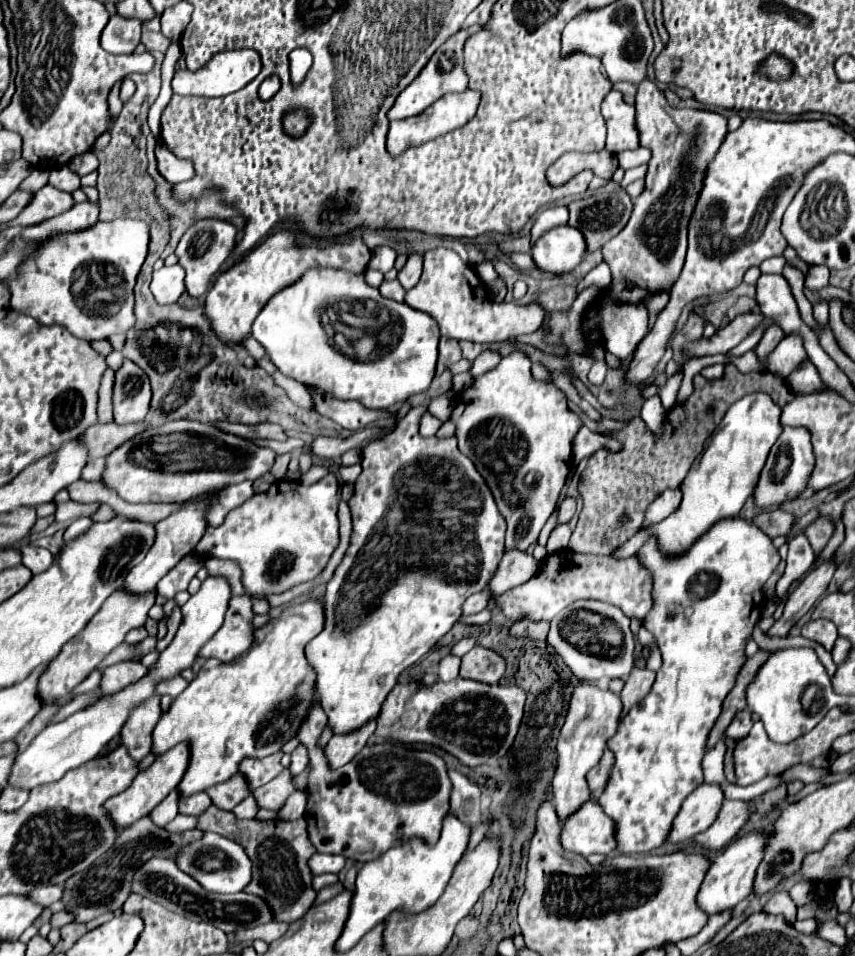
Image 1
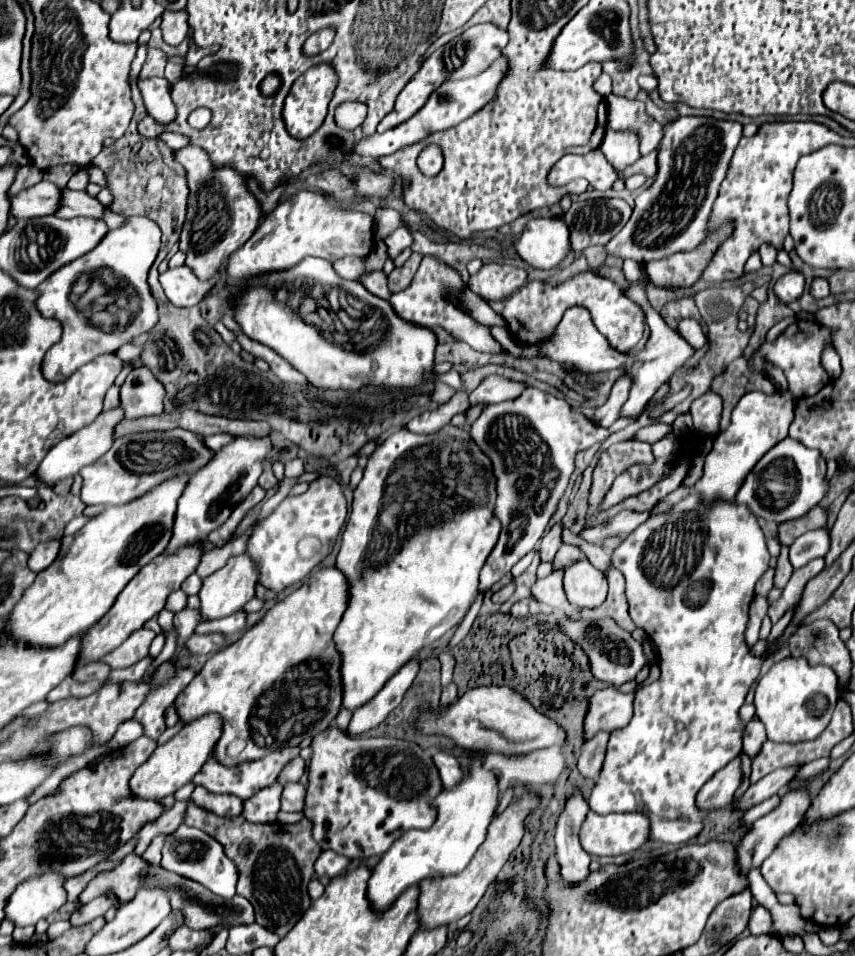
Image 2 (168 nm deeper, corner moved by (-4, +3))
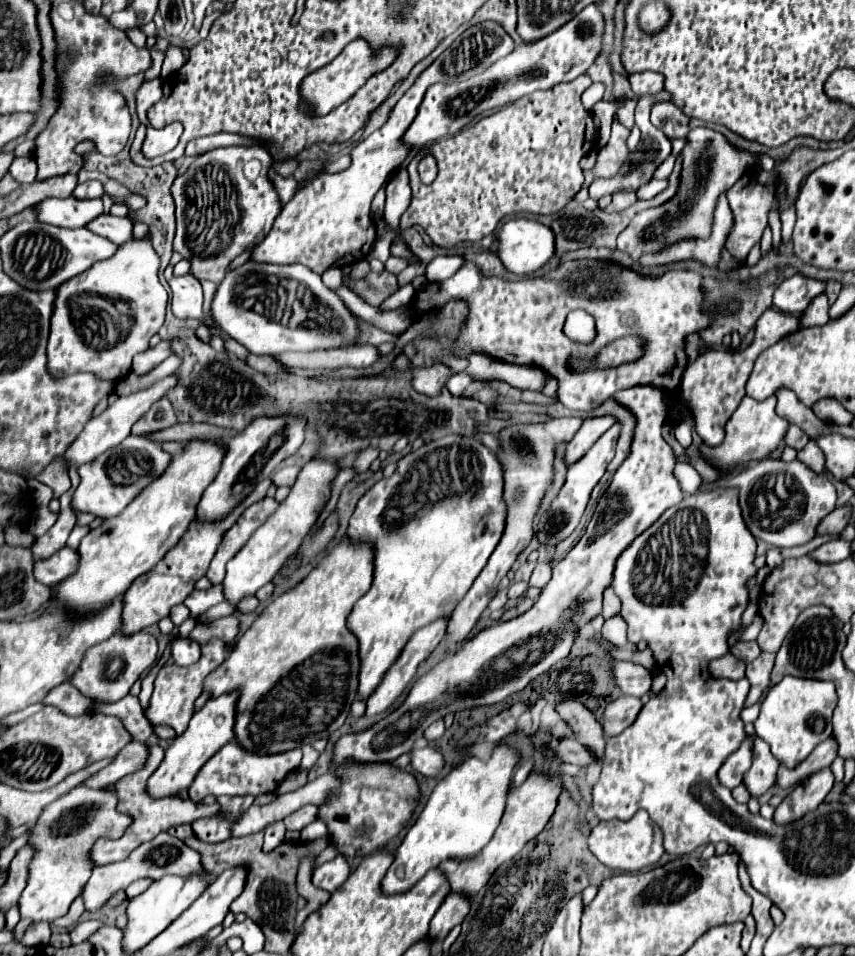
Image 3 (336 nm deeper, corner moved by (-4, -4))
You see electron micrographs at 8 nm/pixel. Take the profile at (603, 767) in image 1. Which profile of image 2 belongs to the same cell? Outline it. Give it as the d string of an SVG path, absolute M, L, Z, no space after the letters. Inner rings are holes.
M598 732L598 736L592 736L590 740L584 742L578 758L578 770L584 778L590 778L590 780L598 778L604 762L604 754L606 754L606 742L608 742L606 732Z

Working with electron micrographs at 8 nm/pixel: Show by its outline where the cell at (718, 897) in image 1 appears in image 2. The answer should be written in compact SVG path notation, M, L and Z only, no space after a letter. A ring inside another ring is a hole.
M798 788L798 790L790 790L772 812L768 812L760 820L756 820L754 826L742 836L742 844L738 848L738 862L742 866L742 872L746 874L750 868L760 868L760 864L766 860L766 856L770 856L770 852L782 840L782 836L790 834L804 820L804 814L808 808L810 808L810 794L806 788Z

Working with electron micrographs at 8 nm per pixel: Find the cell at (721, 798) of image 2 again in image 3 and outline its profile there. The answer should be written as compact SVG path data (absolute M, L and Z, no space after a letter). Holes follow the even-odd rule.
M748 737L738 751L734 751L718 771L718 781L722 787L734 789L744 781L744 773L752 763L752 737Z

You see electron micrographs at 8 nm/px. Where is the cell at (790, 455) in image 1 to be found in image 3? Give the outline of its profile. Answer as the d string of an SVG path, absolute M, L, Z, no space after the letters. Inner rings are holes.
M764 459L720 481L720 487L736 487L740 491L740 509L746 525L756 539L778 547L794 547L814 539L816 525L836 505L836 489L826 475L814 473L806 463L794 459L790 463L782 459ZM766 495L778 499L762 499Z

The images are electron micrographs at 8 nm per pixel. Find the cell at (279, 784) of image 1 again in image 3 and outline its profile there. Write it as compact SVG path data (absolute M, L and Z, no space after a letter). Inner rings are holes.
M306 805L306 807L294 811L292 815L288 815L288 817L284 819L286 829L296 829L296 831L300 831L302 827L306 827L308 823L312 823L312 821L316 819L316 813L318 813L318 807L316 807L316 805Z

